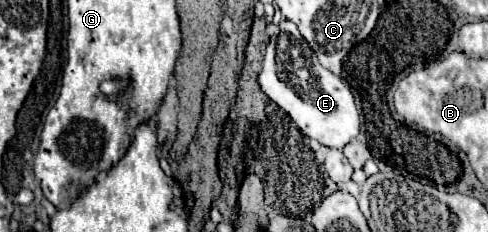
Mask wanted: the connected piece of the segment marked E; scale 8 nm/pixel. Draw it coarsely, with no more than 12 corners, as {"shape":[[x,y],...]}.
{"shape":[[289,20],[259,84],[305,136],[341,150],[359,136],[347,80],[315,60]]}

